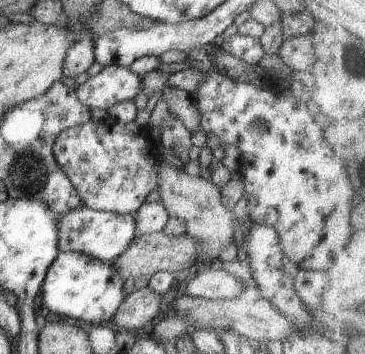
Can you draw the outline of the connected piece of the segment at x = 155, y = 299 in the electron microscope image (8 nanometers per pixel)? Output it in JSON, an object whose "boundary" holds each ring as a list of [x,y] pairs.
{"boundary":[[[143,287],[127,295],[119,310],[113,316],[113,322],[119,328],[140,334],[140,329],[147,322],[157,318],[160,312],[161,294],[151,288]]]}

